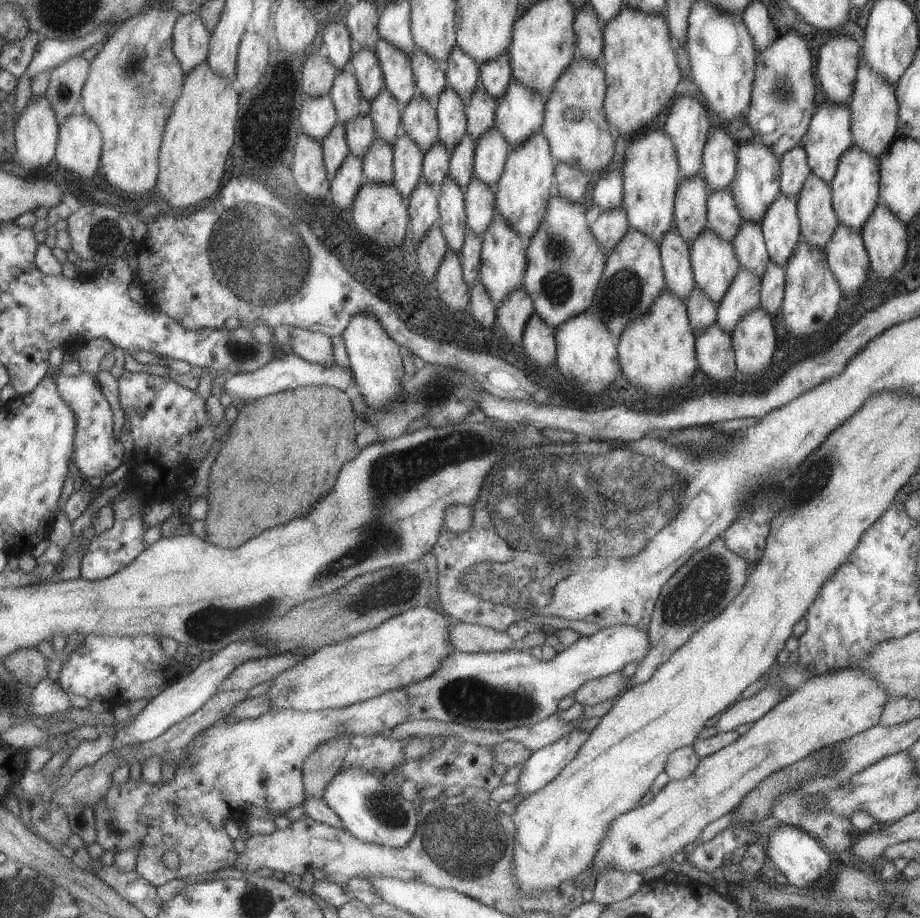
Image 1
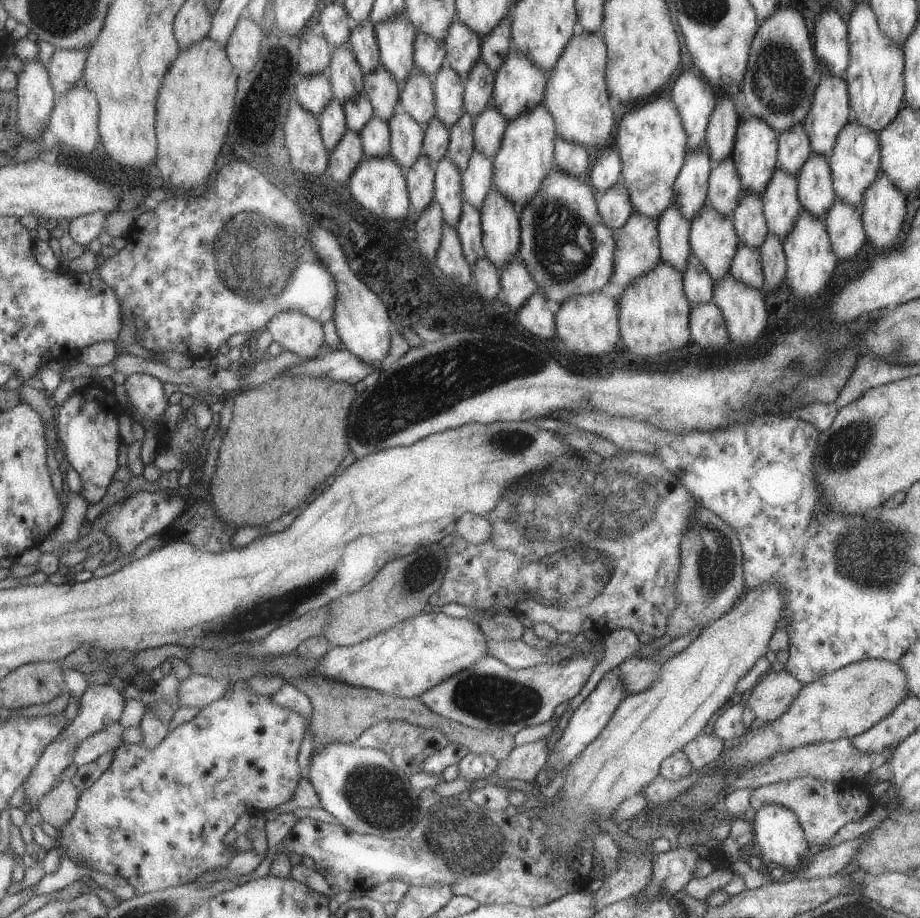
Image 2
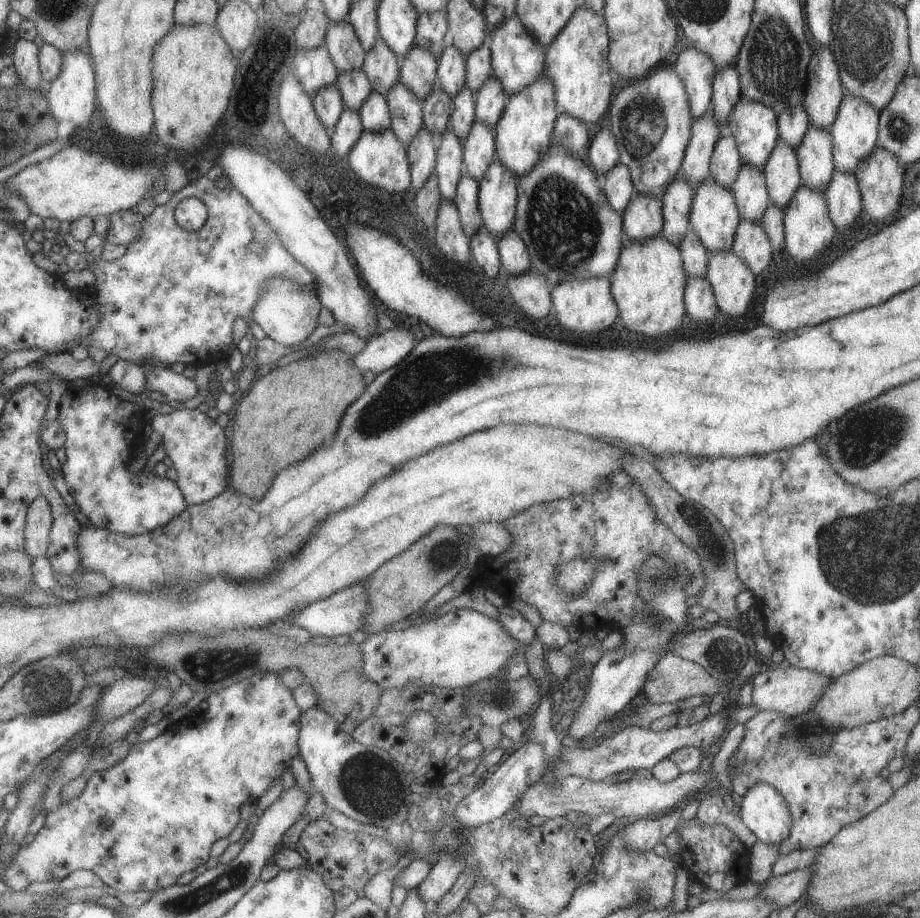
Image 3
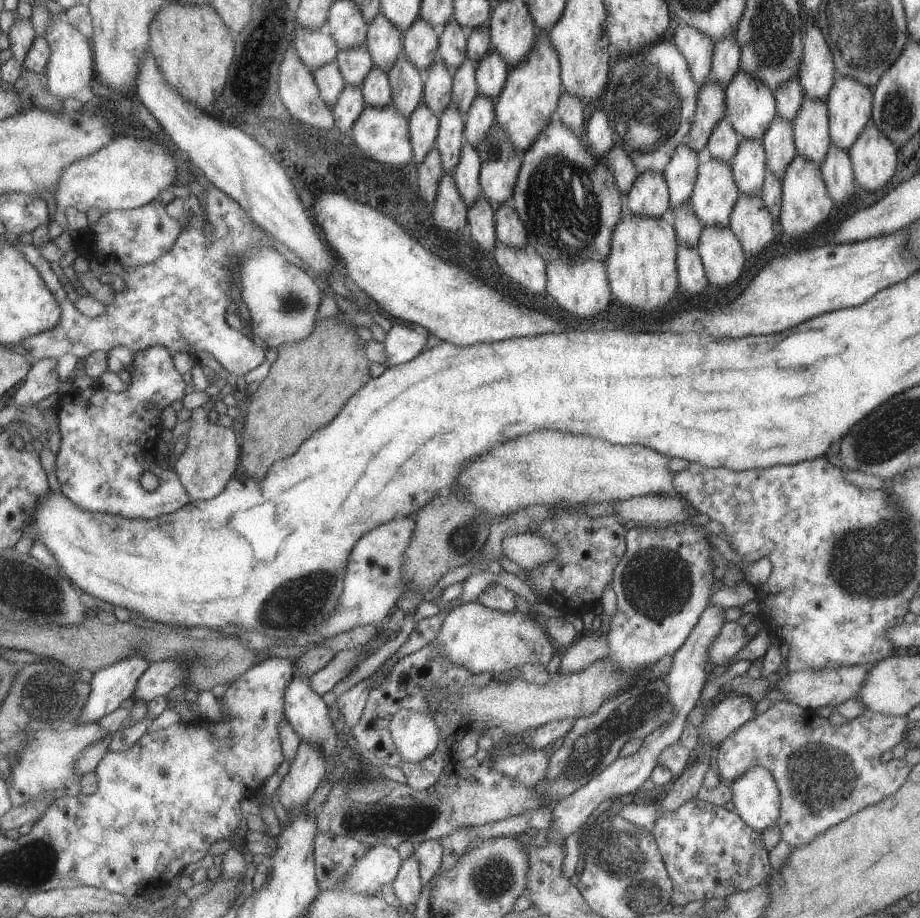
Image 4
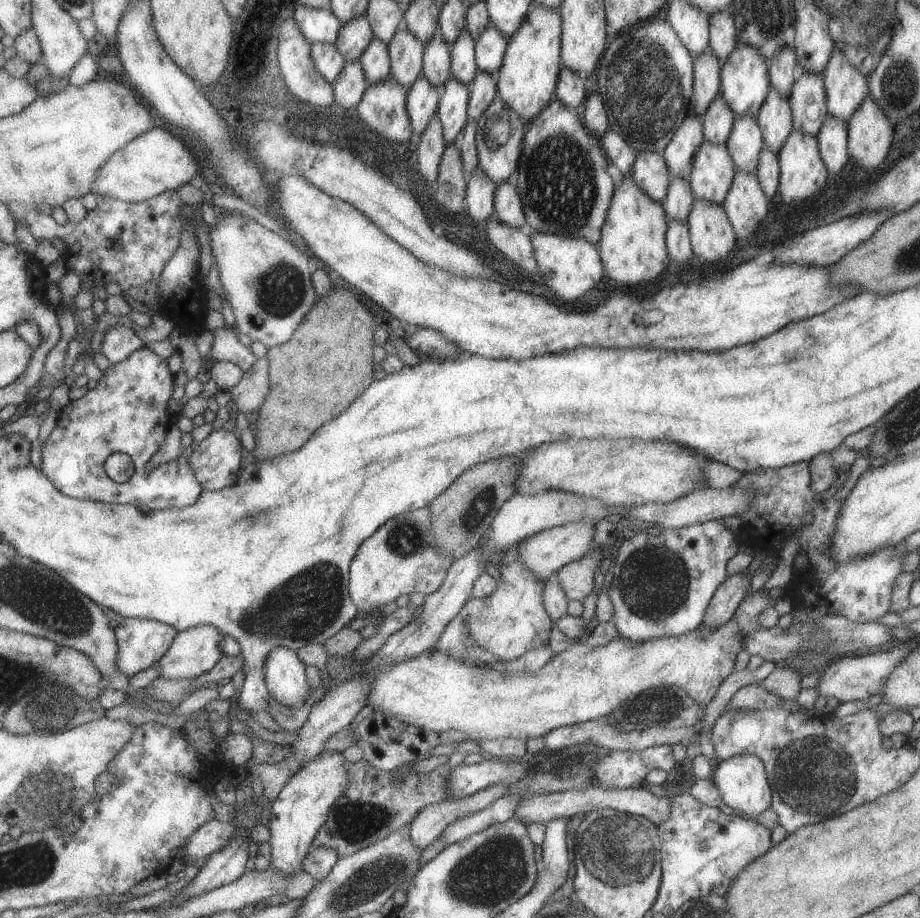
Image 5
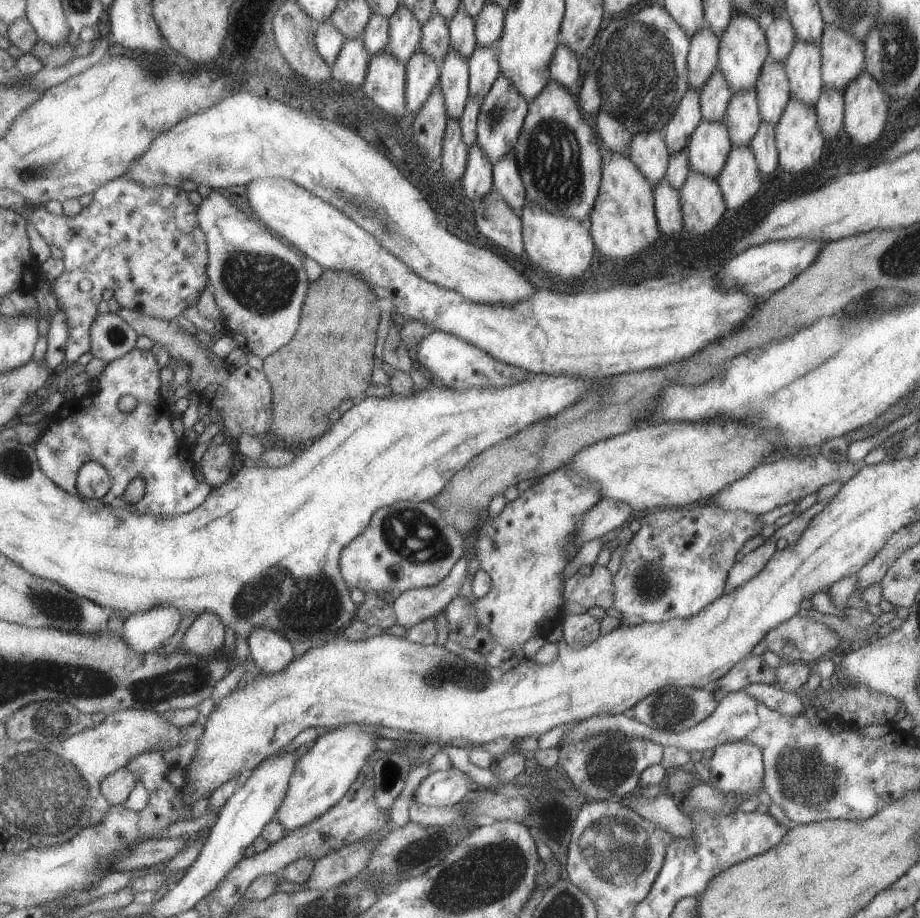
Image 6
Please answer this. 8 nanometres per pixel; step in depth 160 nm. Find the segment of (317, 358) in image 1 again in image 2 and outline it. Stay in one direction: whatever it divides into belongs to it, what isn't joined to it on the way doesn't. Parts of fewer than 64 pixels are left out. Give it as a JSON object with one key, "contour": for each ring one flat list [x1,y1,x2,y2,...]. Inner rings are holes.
{"contour":[[281,311,264,325,281,348,302,357,310,358,324,344,322,324,297,311]]}

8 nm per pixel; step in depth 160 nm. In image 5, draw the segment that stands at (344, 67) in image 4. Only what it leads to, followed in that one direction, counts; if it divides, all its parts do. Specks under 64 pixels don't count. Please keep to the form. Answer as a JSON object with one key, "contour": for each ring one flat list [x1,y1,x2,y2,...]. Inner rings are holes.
{"contour":[[366,12,344,22,336,33,333,43,343,55,344,62,357,59,374,36]]}

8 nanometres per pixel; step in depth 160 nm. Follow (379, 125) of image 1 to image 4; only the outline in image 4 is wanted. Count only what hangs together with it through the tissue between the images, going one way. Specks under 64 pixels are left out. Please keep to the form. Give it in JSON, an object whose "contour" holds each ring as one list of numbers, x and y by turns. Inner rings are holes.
{"contour":[[380,12,366,25,366,39,372,64,388,72,399,53,403,52,402,34]]}

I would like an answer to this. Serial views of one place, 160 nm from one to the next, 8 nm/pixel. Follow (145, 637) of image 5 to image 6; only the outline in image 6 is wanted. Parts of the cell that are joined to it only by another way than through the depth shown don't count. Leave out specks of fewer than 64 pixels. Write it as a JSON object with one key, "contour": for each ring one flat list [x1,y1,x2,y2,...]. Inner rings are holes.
{"contour":[[159,605,130,614,121,626,121,638,129,649,145,654,156,651,175,632,181,614,169,605]]}

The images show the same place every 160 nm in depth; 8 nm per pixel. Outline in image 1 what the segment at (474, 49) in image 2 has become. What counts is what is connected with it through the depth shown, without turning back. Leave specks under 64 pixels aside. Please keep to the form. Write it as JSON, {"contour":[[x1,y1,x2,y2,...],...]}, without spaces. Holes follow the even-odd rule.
{"contour":[[456,44,447,55,443,64,447,86,451,87,463,101,467,101,476,82,479,81,479,69,470,54]]}

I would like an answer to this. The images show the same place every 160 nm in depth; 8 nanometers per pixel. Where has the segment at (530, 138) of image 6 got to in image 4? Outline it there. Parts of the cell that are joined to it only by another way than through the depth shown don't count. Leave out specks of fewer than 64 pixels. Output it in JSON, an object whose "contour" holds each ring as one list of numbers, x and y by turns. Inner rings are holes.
{"contour":[[553,117,535,135,532,145,521,153,520,169,509,203,523,223,527,243,543,258,544,264,559,261,567,266,581,266,587,260,601,262,607,258,611,231,622,216,619,195,620,190,603,157,592,153,589,146,585,146,567,125]]}

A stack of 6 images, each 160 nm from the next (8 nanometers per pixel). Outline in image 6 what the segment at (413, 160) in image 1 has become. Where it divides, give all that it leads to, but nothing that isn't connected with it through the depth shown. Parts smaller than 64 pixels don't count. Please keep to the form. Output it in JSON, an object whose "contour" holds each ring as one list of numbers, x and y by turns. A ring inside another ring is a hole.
{"contour":[[403,4,388,16,388,43,386,50,403,64,420,48,420,22]]}

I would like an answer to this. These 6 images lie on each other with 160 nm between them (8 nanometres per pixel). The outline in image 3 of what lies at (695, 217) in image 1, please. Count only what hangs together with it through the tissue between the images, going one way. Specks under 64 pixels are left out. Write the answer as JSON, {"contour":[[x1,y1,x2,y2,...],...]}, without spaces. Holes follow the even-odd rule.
{"contour":[[710,110,692,122,690,138,679,170,691,188,710,179,710,159,720,136,721,131]]}

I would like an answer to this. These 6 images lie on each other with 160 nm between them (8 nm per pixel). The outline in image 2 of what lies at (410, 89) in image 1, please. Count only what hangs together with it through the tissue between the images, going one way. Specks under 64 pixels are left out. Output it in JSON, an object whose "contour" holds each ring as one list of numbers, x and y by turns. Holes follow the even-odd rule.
{"contour":[[403,10,390,19,376,22,374,33,380,64,392,74,397,84,404,83,414,68,412,52,416,28]]}

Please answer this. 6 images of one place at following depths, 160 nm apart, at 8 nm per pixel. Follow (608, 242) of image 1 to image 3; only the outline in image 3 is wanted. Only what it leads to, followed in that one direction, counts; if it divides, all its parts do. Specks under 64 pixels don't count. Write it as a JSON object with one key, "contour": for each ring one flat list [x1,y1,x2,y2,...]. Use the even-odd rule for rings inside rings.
{"contour":[[615,163,605,174,600,176,599,184,607,197,608,205,620,215,635,193,627,166]]}

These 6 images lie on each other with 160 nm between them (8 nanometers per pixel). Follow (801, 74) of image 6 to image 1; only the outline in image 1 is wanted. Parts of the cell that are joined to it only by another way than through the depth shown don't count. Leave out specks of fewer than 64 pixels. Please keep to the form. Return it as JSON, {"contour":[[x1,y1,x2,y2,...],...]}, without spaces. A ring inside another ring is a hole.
{"contour":[[810,174,800,187,796,198,796,213,801,241,824,250,838,223,831,204,830,186,819,177]]}

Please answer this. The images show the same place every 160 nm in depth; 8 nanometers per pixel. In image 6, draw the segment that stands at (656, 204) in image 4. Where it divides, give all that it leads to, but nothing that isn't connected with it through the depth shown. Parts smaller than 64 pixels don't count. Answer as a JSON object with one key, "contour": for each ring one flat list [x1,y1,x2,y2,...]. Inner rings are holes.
{"contour":[[642,130,633,133,628,144,628,154,651,186,657,184,666,173,670,154,664,143,663,132]]}

